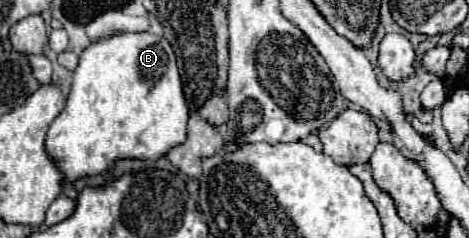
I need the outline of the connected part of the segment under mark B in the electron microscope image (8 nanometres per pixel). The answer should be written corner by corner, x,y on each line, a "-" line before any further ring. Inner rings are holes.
125,32
97,44
93,42
81,52
65,108
47,130
45,150
61,172
63,184
73,184
79,178
109,172
117,160
159,160
173,146
183,144
187,120
189,108
167,38
151,32

